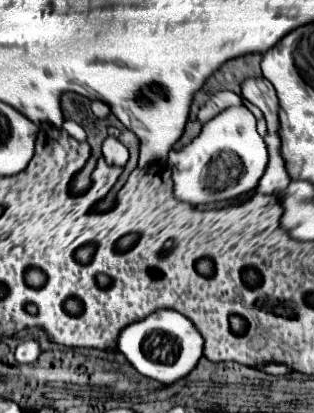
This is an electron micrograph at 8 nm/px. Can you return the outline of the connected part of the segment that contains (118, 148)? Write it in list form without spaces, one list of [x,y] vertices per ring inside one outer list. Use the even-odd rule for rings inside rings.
[[[108,137],[102,145],[102,155],[108,165],[126,165],[128,149],[114,137]]]

